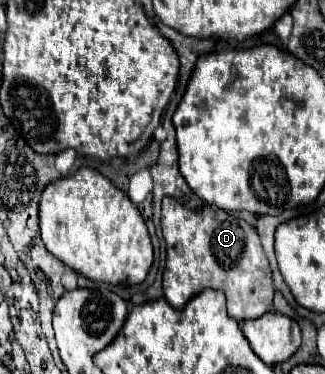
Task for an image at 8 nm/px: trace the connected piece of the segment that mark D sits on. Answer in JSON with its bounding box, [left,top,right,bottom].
[162,197,274,321]

